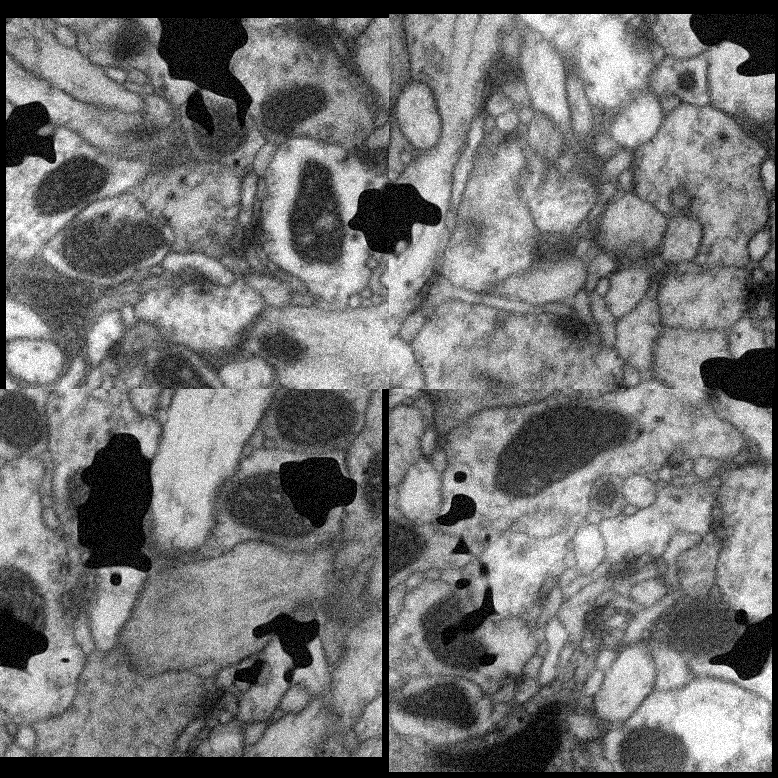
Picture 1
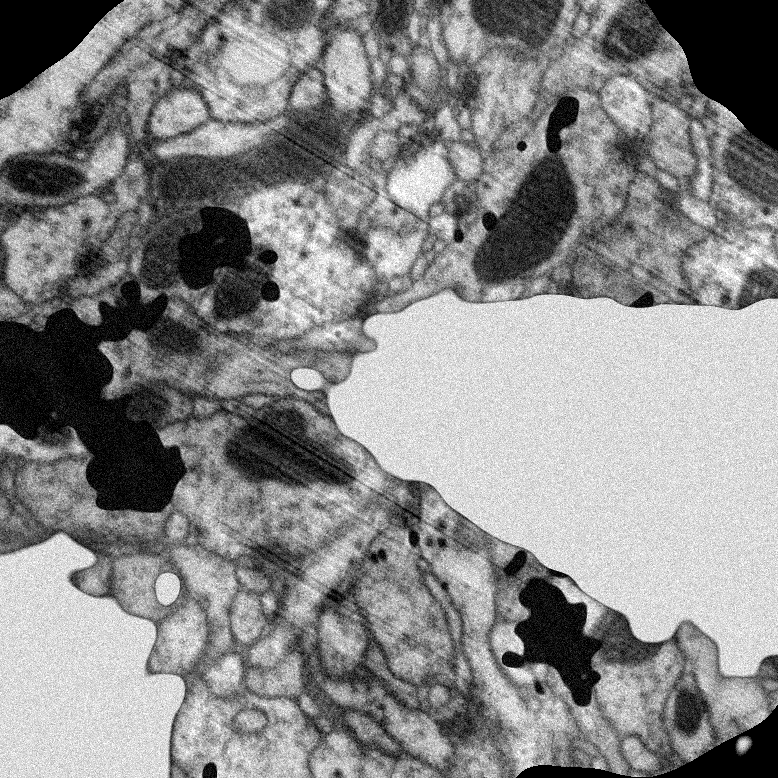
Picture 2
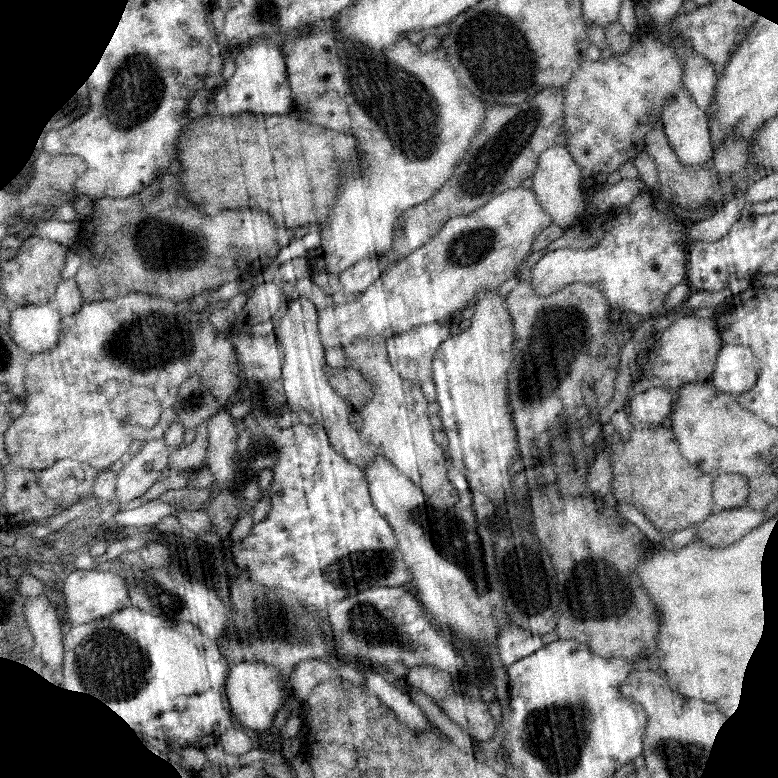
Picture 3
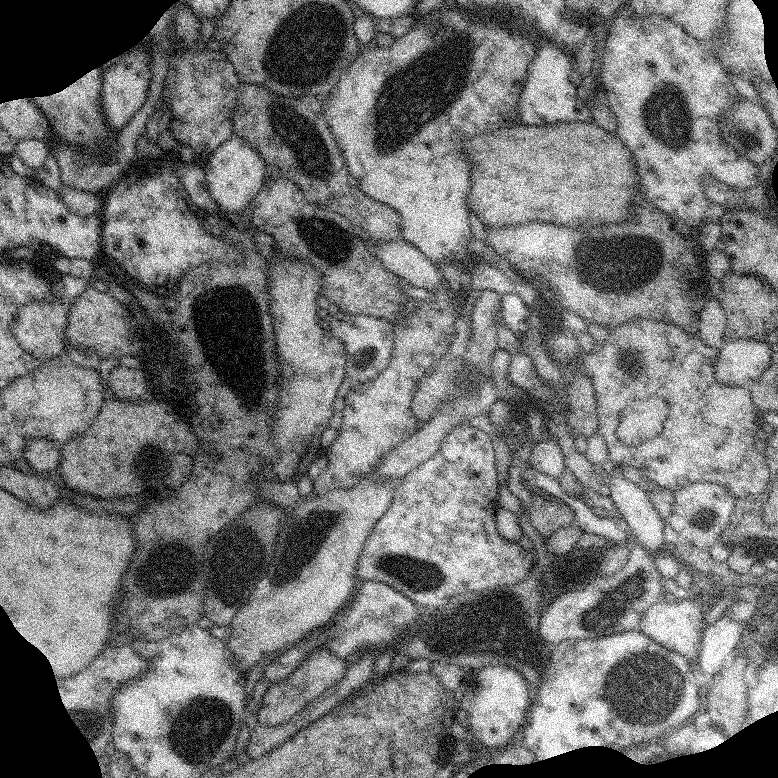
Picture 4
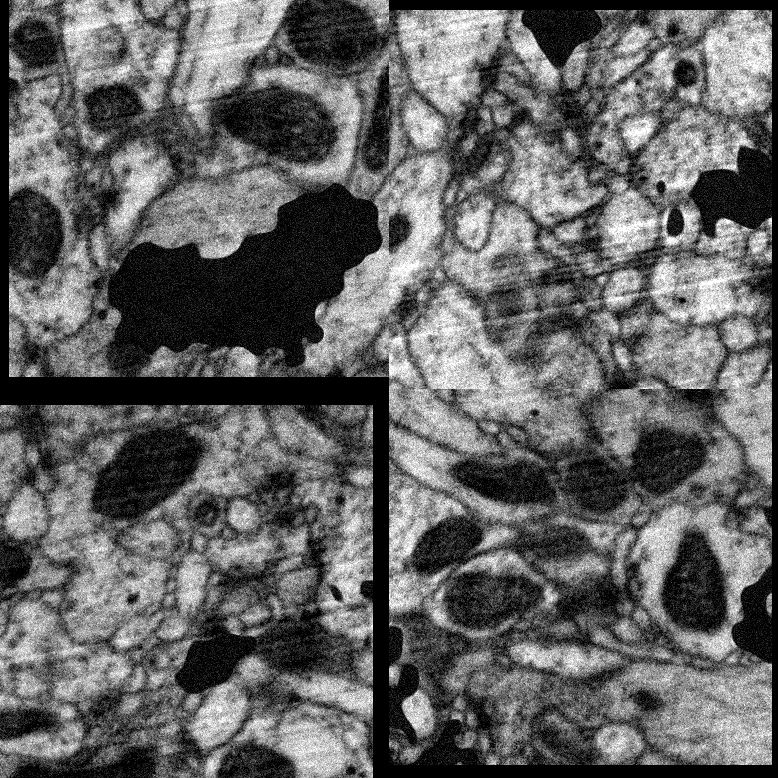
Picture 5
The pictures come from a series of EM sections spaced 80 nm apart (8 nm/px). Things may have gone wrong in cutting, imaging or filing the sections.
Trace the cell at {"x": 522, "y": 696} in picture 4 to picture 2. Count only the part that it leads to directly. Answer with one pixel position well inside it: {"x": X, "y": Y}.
{"x": 181, "y": 109}

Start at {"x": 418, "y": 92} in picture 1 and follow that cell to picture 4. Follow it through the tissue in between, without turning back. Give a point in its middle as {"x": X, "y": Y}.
{"x": 235, "y": 172}

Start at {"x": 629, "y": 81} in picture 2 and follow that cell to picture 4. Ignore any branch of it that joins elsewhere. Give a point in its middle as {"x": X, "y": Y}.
{"x": 740, "y": 363}

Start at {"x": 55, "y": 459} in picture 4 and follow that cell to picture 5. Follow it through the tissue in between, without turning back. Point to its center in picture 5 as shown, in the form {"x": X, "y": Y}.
{"x": 737, "y": 333}

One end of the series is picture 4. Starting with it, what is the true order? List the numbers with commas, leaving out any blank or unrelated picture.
4, 3, 5, 1, 2

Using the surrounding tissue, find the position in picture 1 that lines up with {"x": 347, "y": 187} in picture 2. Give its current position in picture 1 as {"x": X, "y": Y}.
{"x": 697, "y": 576}

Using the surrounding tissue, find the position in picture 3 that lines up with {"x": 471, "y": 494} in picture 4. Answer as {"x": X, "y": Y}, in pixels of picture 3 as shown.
{"x": 297, "y": 486}

